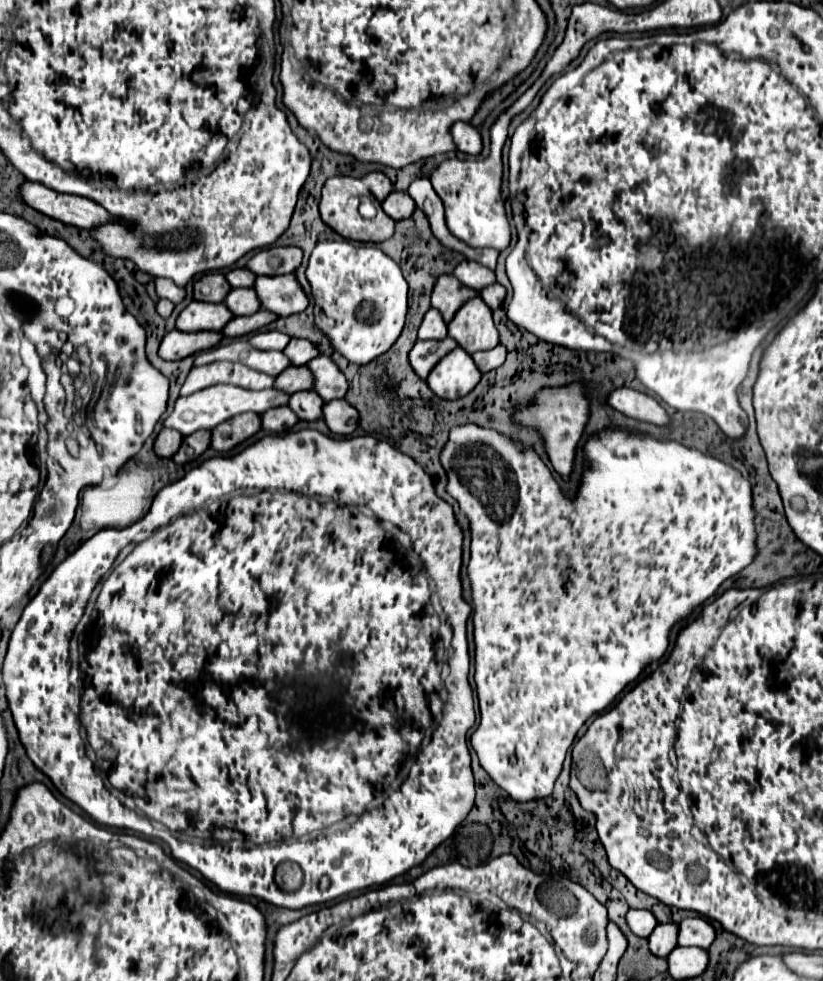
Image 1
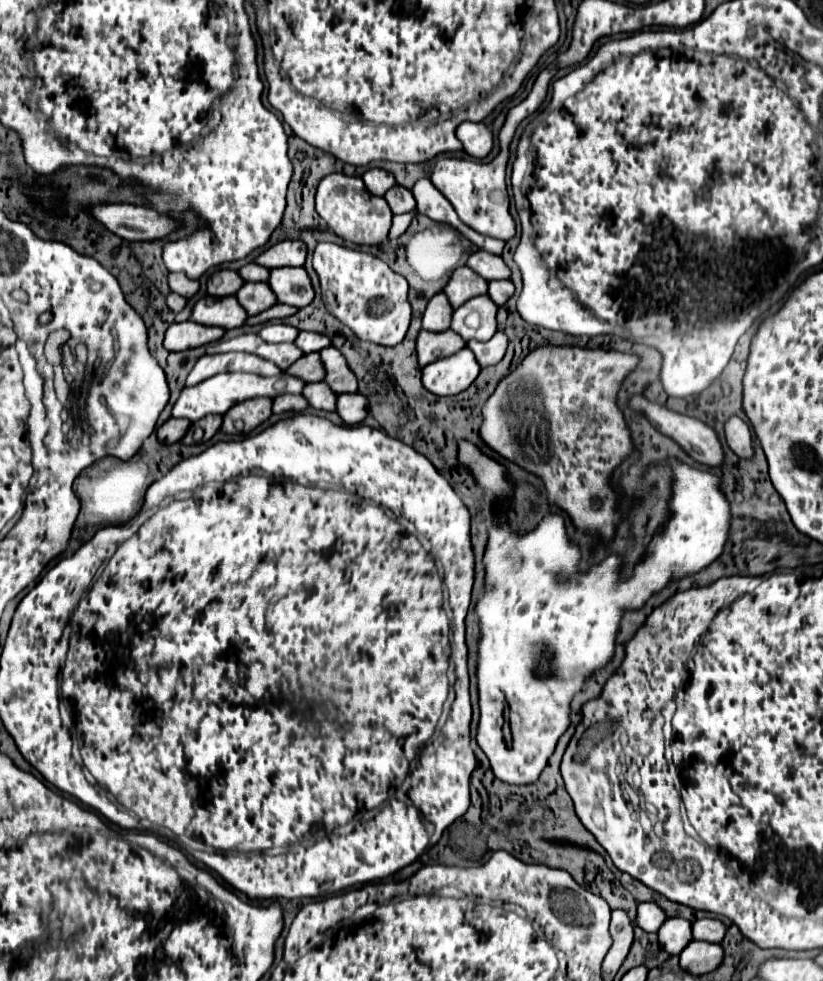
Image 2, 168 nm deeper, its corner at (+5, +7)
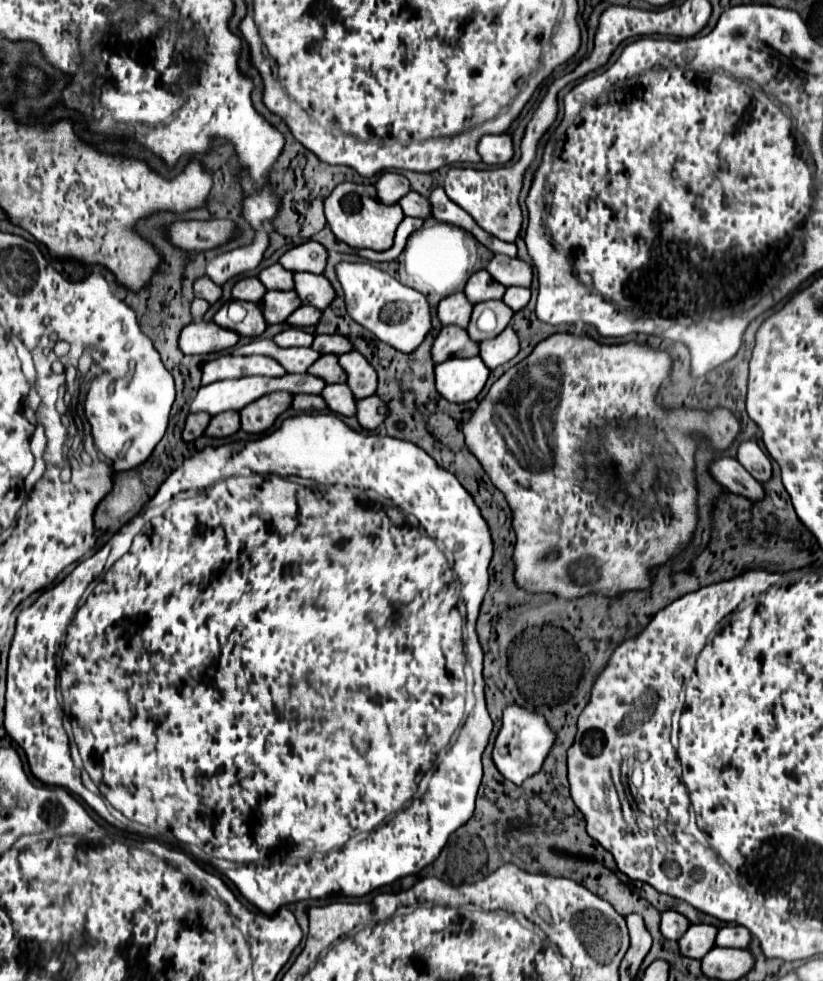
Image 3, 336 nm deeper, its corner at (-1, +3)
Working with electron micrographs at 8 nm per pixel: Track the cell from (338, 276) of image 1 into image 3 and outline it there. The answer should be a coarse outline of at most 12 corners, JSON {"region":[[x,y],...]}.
{"region":[[340,262],[348,314],[400,352],[432,330],[424,294]]}

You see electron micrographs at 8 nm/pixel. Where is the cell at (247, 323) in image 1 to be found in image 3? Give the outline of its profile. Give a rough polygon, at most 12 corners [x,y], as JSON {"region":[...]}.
{"region":[[304,304],[286,322],[292,326],[318,324],[322,310]]}

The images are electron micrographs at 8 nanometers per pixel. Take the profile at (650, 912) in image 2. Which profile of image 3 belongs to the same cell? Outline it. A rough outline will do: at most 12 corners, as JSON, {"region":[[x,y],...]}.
{"region":[[674,910],[662,912],[660,930],[680,940],[690,920]]}

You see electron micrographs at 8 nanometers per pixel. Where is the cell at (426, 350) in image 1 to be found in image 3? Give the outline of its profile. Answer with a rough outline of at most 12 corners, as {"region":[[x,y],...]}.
{"region":[[456,326],[440,330],[432,358],[448,358],[478,356],[480,344]]}

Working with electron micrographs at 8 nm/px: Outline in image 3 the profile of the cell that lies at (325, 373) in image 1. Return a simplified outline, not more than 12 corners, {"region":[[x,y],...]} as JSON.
{"region":[[352,350],[340,356],[352,394],[368,398],[376,392],[376,370]]}

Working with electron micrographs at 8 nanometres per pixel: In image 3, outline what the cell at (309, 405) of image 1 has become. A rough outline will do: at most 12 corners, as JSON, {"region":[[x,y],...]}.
{"region":[[328,384],[322,392],[328,408],[356,414],[356,398],[346,384]]}

